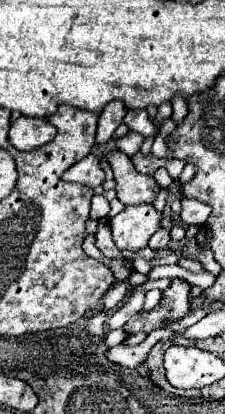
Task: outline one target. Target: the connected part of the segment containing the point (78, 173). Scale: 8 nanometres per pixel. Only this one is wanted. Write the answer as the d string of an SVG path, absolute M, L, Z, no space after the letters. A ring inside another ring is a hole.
M89 154L87 158L79 160L75 166L65 170L61 178L65 182L77 182L77 184L85 184L89 188L95 188L95 186L105 182L105 172L103 172L103 168L99 164L99 158Z

